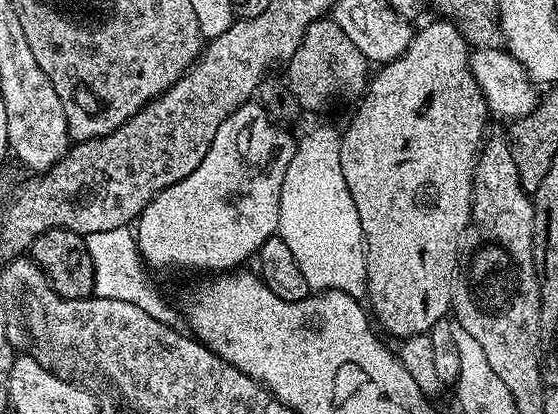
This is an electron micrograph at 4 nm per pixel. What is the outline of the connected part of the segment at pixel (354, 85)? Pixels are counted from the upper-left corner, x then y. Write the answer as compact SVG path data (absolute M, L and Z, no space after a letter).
M324 18L308 26L305 38L301 38L301 46L297 46L291 59L286 61L285 68L290 92L308 113L321 111L338 96L362 97L369 83L368 60L361 54L361 50L357 50L357 46L353 46L353 41L333 18Z

